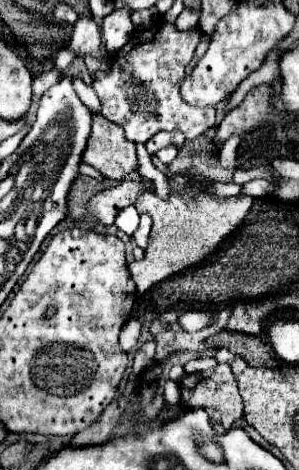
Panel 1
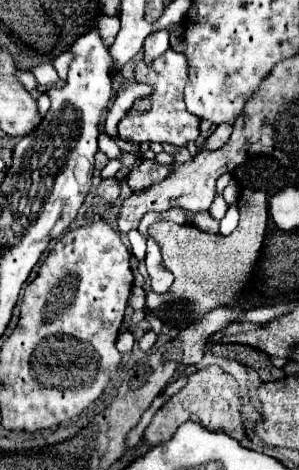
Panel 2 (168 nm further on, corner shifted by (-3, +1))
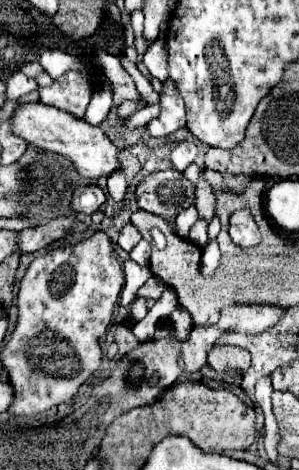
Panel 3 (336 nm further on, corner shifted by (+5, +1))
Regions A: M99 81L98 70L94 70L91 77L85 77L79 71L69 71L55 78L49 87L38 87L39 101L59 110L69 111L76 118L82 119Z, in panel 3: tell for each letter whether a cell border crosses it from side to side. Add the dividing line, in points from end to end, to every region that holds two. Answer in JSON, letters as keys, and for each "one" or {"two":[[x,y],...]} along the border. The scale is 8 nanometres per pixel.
{"A":"one"}

